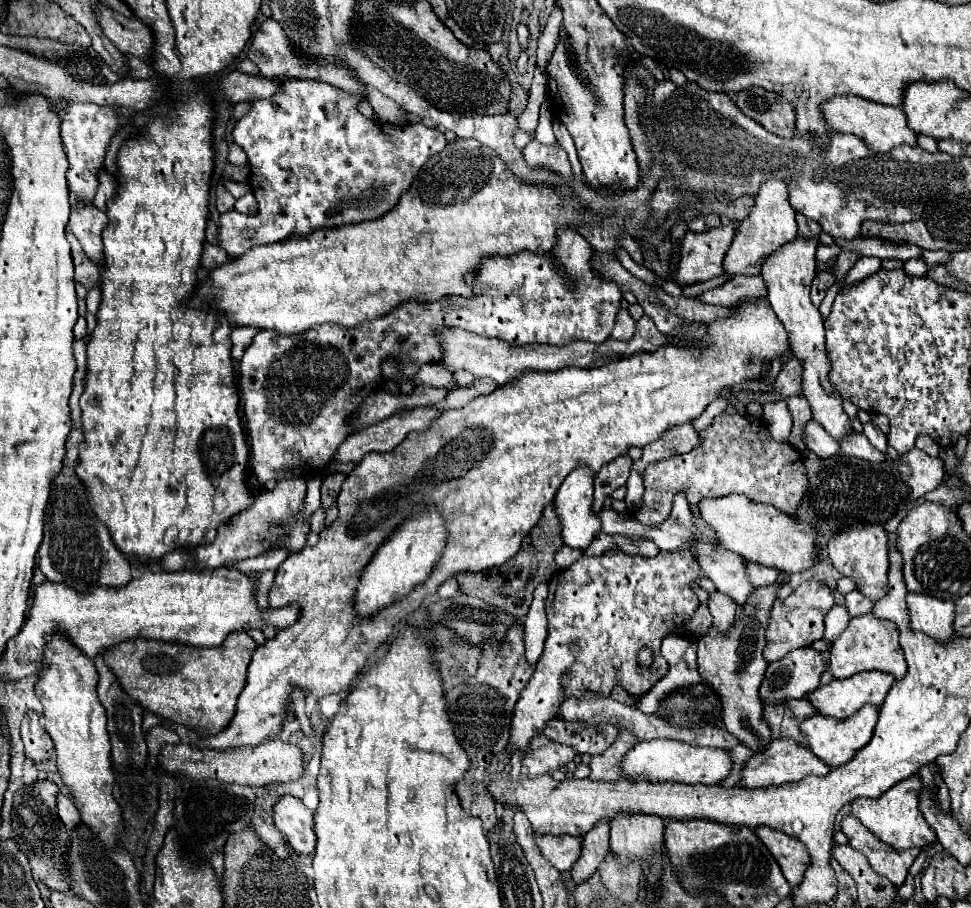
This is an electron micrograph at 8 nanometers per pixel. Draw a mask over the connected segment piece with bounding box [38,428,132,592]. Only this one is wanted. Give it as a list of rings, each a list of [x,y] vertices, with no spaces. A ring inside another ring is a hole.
[[[82,428],[72,430],[66,440],[66,458],[62,472],[54,478],[50,500],[44,516],[44,540],[40,544],[40,570],[52,582],[64,582],[78,592],[90,592],[96,586],[124,586],[132,580],[130,562],[126,556],[114,546],[112,536],[94,514],[86,486],[76,476],[78,452],[84,440]]]

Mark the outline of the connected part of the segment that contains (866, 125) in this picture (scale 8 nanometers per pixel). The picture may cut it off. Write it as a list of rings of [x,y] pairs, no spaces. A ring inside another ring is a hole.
[[[834,96],[820,104],[820,112],[824,116],[824,122],[834,132],[856,134],[876,152],[890,152],[892,148],[896,148],[900,144],[910,144],[910,146],[916,144],[916,134],[908,128],[906,116],[904,116],[902,108],[898,108],[898,106],[884,106],[884,104],[870,102],[870,100],[864,100],[858,96]]]

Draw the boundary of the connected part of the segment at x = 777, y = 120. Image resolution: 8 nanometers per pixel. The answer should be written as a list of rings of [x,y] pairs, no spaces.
[[[764,88],[742,90],[734,96],[734,102],[746,116],[762,124],[768,132],[774,132],[784,138],[794,136],[794,110],[790,102],[786,102],[784,98],[780,100],[778,96],[774,96],[774,92],[768,92]]]

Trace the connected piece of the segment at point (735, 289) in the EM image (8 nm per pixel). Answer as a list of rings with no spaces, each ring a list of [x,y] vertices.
[[[734,276],[726,284],[696,296],[696,300],[704,304],[724,304],[724,306],[738,304],[746,298],[766,298],[766,284],[760,276]]]

